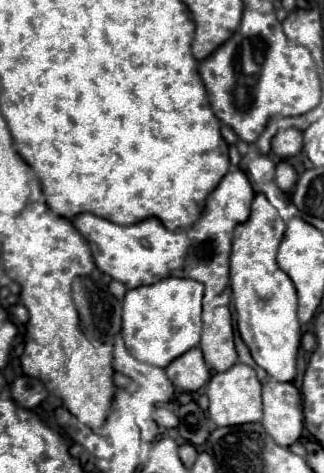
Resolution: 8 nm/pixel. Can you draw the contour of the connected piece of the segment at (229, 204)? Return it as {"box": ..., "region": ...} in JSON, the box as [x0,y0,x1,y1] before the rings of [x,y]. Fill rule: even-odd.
{"box":[71,171,253,293],"region":[[[229,171],[209,193],[201,217],[187,231],[169,231],[157,217],[147,217],[133,225],[117,225],[93,213],[79,213],[71,219],[73,227],[87,239],[95,265],[127,289],[153,285],[165,277],[189,277],[221,293],[229,285],[231,237],[237,223],[245,221],[251,211],[253,187],[241,171]]]}

